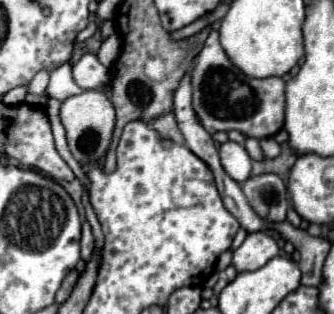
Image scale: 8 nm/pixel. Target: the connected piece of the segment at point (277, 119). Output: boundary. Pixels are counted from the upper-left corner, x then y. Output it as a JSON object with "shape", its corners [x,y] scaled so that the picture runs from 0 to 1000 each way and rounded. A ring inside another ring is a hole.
{"shape":[[[635,99],[581,188],[575,239],[575,347],[599,398],[629,424],[719,417],[737,436],[820,436],[850,398],[850,252],[796,245],[760,252],[731,239],[671,169],[653,99]]]}

